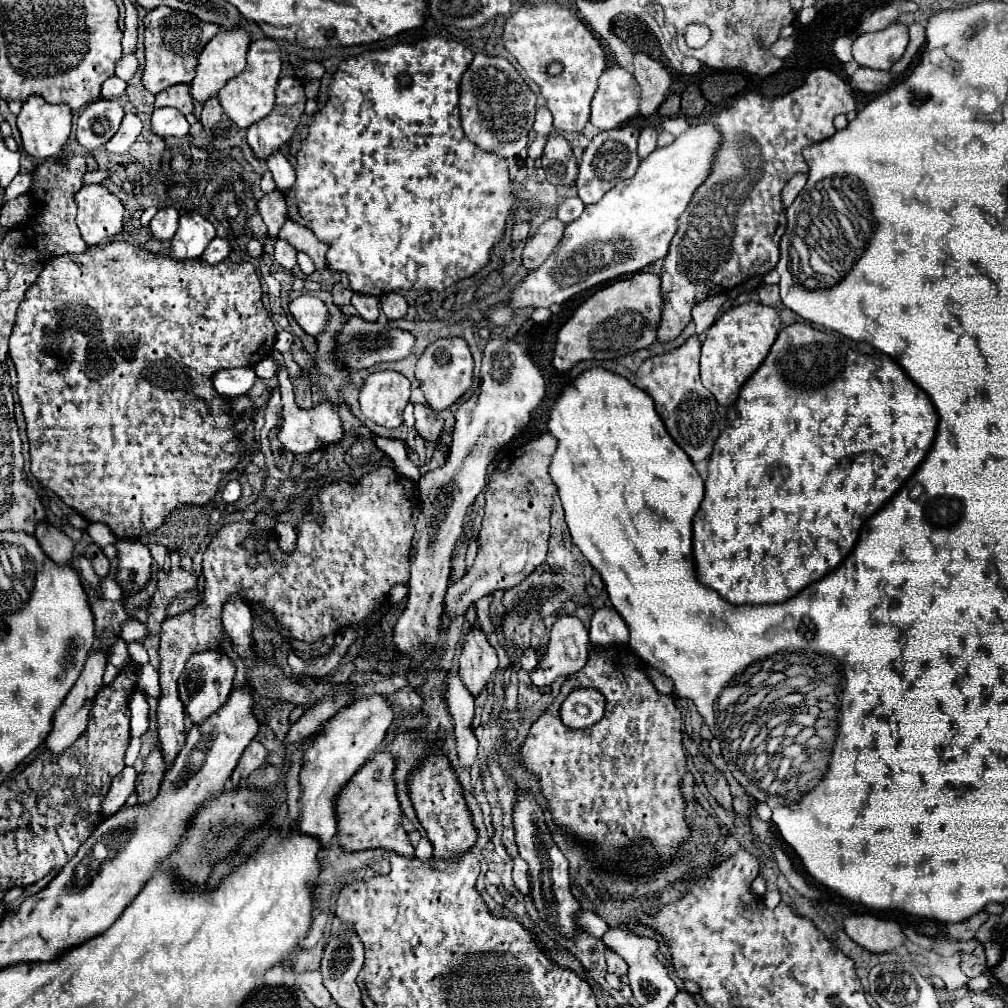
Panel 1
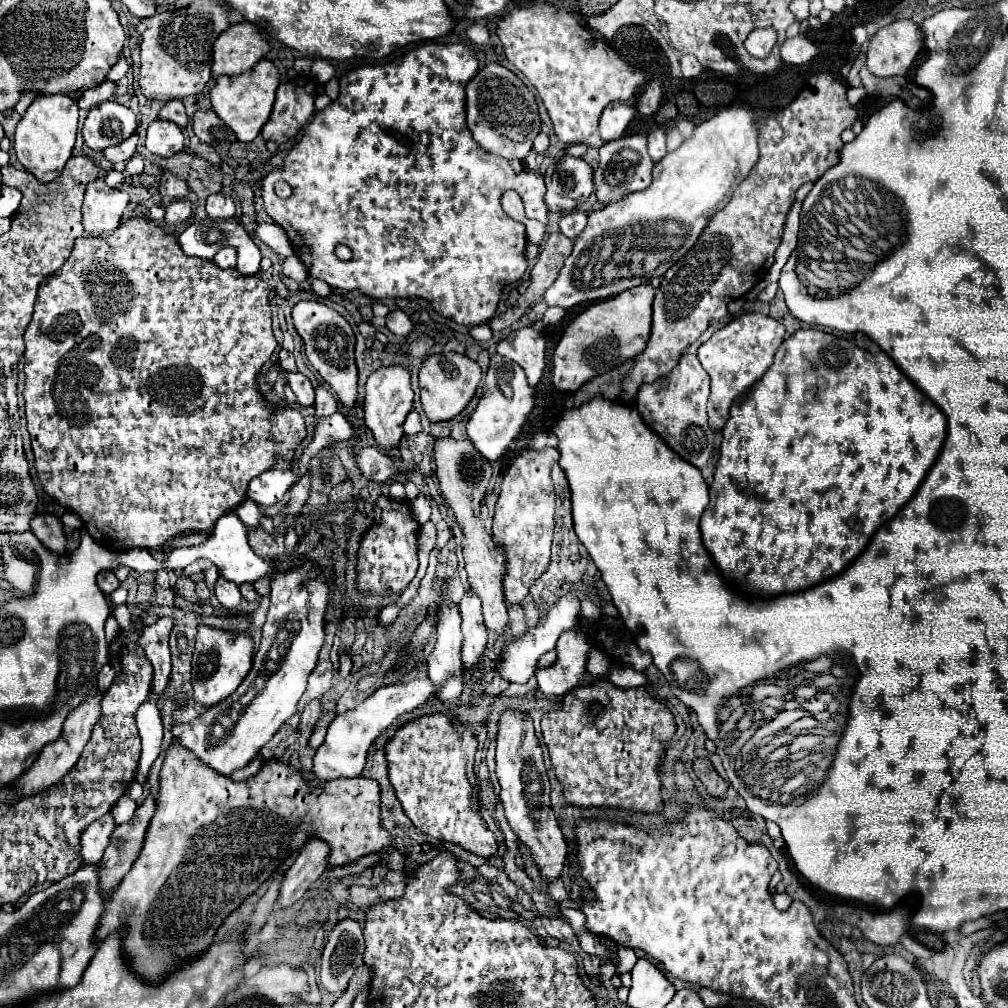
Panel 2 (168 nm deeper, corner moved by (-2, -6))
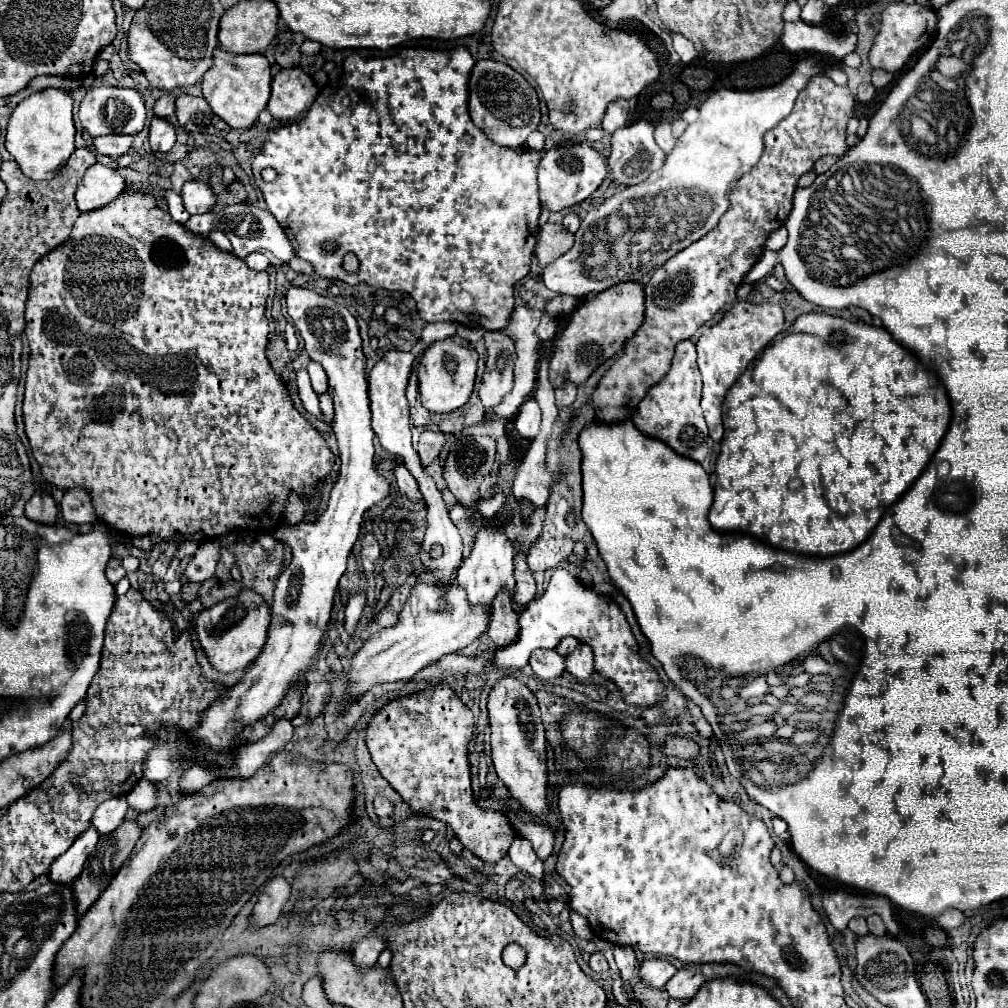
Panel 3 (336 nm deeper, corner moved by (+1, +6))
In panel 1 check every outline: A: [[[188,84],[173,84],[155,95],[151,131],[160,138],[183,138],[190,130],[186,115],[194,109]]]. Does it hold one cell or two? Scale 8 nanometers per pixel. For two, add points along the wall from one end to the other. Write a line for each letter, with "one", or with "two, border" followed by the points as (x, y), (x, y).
A: two, border (154, 107), (176, 107), (185, 115)

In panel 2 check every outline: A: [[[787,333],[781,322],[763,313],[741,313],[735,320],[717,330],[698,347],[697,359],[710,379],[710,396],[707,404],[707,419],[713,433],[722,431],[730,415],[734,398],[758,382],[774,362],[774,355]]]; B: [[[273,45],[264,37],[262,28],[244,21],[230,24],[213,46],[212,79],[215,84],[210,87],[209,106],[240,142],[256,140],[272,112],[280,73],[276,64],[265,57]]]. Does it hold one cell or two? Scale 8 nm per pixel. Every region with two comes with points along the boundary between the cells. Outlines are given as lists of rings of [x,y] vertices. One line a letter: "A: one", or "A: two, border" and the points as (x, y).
A: one
B: two, border (265, 59), (262, 58), (256, 64), (240, 73), (220, 74), (213, 78)

